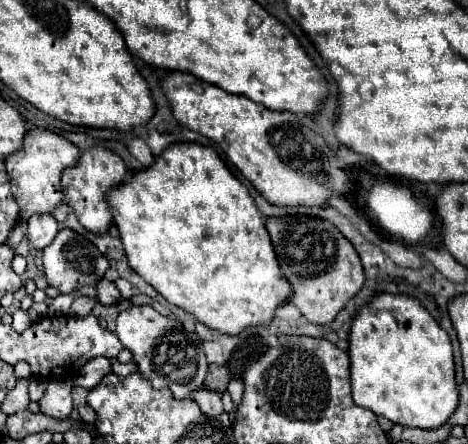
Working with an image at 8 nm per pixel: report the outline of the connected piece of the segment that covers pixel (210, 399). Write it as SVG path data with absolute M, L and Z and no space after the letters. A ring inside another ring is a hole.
M198 389L190 395L198 405L200 405L200 411L210 417L210 419L218 419L222 415L222 399L218 393L210 391L210 389Z

